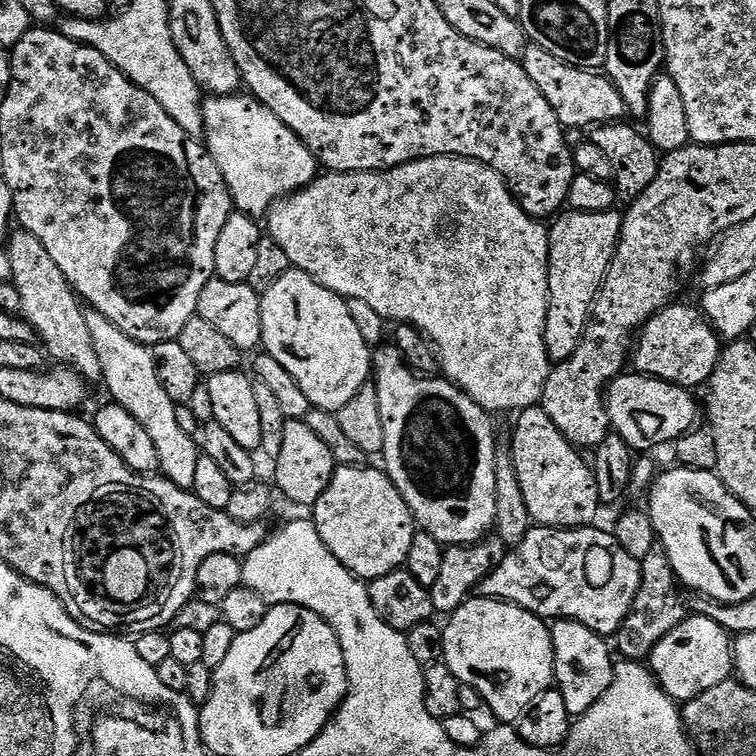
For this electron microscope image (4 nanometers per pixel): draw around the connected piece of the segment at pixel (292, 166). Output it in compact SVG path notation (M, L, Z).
M248 94L212 96L209 101L204 104L206 147L218 170L222 170L232 203L239 211L245 212L247 216L263 217L271 213L281 200L301 188L307 188L316 179L318 161L315 154L266 105Z

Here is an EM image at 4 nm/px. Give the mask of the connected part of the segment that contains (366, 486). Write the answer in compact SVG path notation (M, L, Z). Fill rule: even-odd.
M337 467L330 486L326 486L314 506L314 523L330 554L365 582L403 569L410 554L410 542L418 531L402 494L387 472L376 468Z

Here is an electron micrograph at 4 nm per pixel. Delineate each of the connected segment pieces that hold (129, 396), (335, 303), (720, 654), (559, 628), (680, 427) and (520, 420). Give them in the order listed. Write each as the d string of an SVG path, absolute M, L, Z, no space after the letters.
M91 310L86 311L86 326L90 326L90 338L94 338L102 384L108 387L108 392L112 395L109 396L111 403L130 410L130 414L134 414L134 418L138 418L138 422L142 422L142 426L150 430L150 438L154 438L154 446L158 446L158 462L164 479L174 482L174 486L191 490L202 452L194 436L184 429L184 424L176 413L179 412L178 405L172 401L170 394L166 394L166 390L162 390L151 347L122 334L122 330L114 326L114 322Z
M293 268L263 292L260 305L263 351L290 370L313 408L337 413L362 385L369 383L373 349L350 318L348 301L343 296L334 294L301 268Z
M689 615L681 624L674 626L658 646L654 646L650 657L650 671L662 686L666 695L677 702L687 702L714 690L733 675L733 637L718 622L705 616Z
M557 620L551 625L551 629L556 663L555 687L562 694L562 698L566 698L566 710L571 716L574 718L585 716L612 685L613 649L605 637L582 626L582 622Z
M621 374L608 388L606 399L612 423L612 432L621 436L633 450L648 448L651 444L668 444L679 440L697 427L696 400L687 388L667 384L653 376Z
M535 408L523 409L515 417L516 430L512 436L512 449L510 455L516 466L518 480L522 486L522 494L526 497L526 506L530 509L533 521L537 525L546 528L587 528L593 523L592 520L602 511L602 505L598 498L598 486L592 473L591 463L583 460L581 449L575 448L568 439L550 422L550 418L544 409Z

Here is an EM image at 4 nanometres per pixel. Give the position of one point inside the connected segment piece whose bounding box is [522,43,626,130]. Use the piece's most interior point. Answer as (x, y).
(581, 98)

